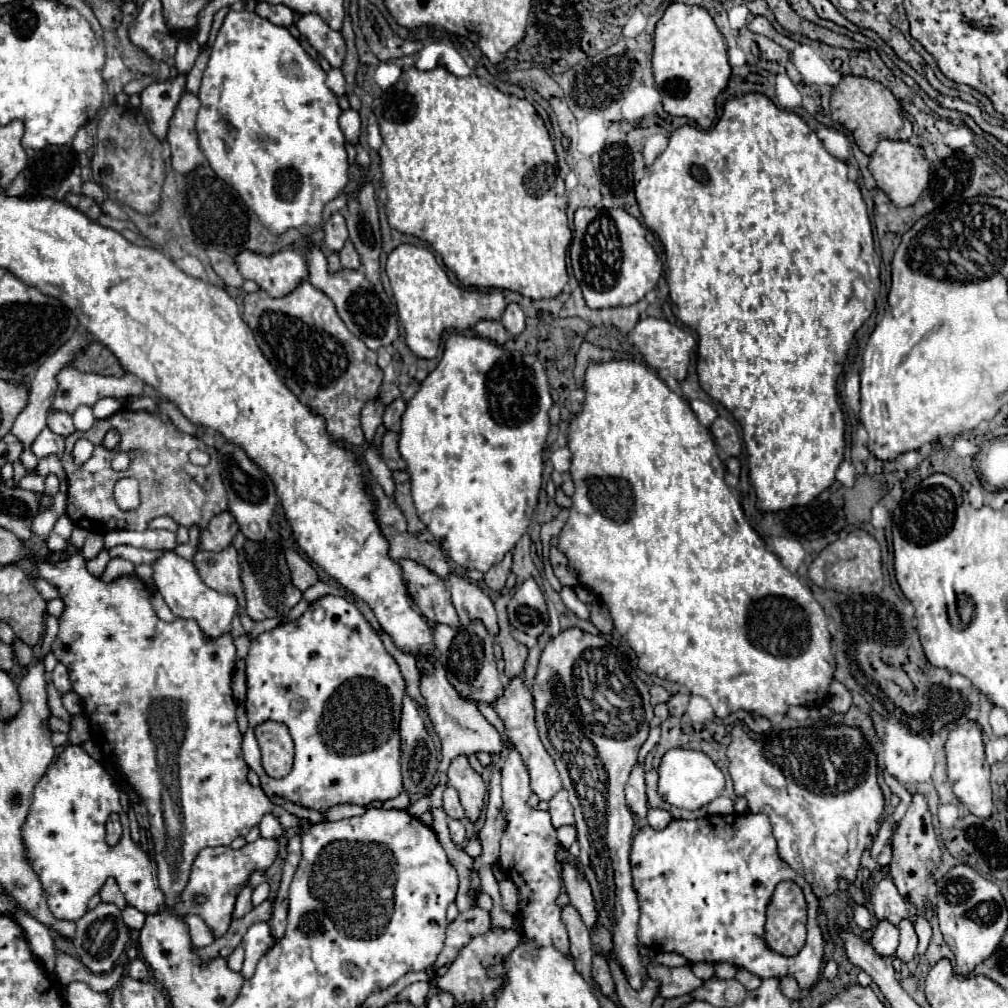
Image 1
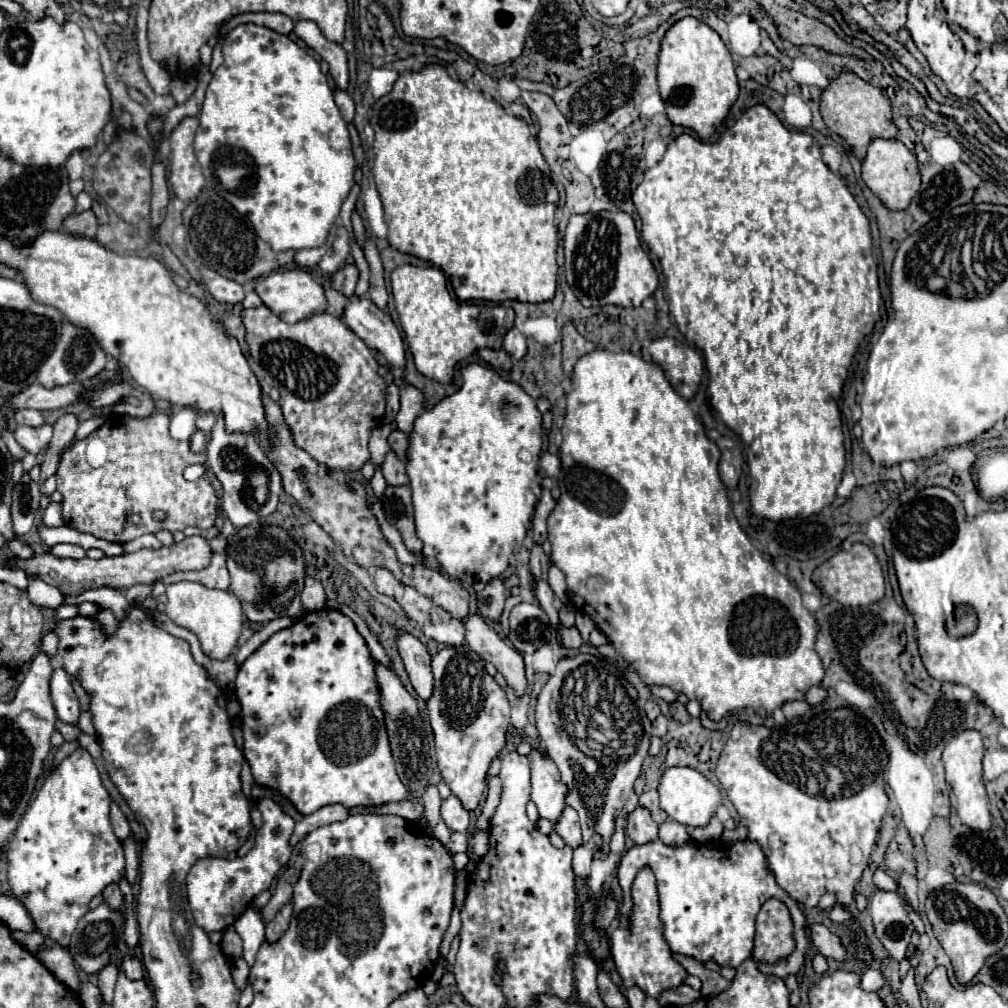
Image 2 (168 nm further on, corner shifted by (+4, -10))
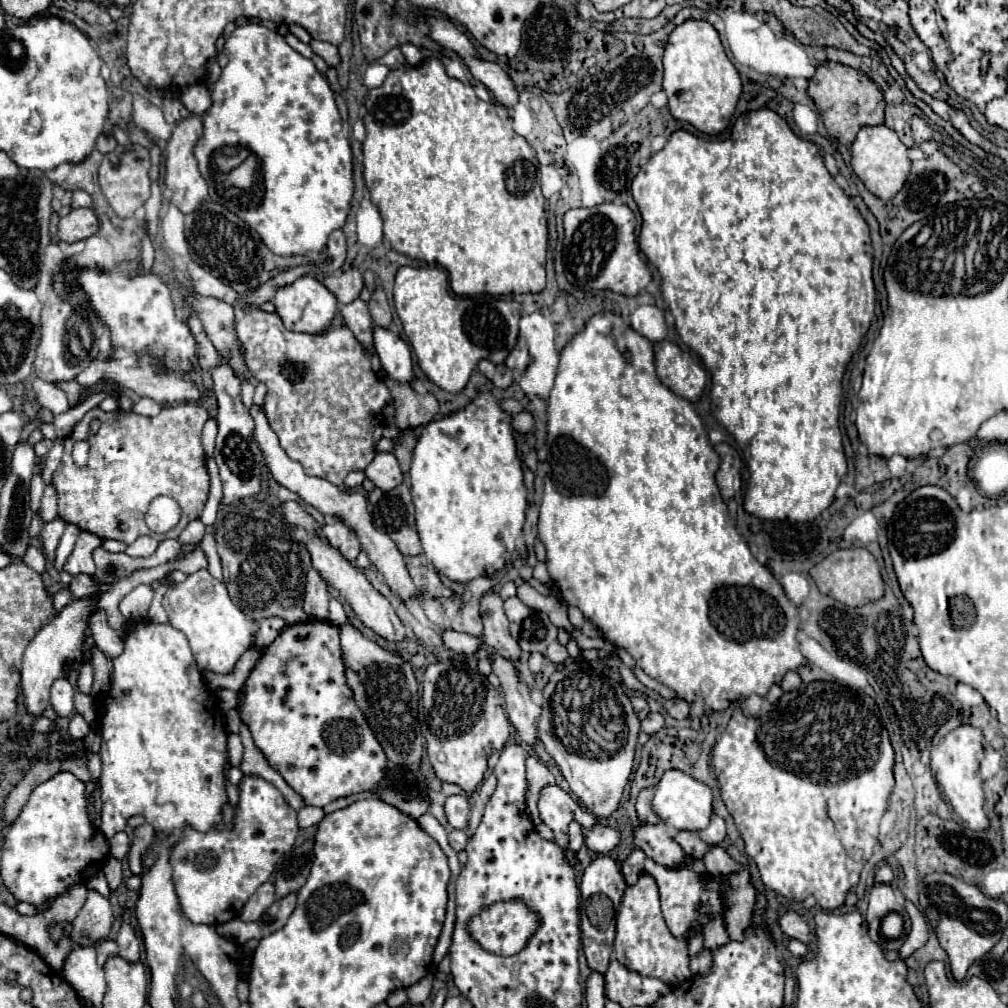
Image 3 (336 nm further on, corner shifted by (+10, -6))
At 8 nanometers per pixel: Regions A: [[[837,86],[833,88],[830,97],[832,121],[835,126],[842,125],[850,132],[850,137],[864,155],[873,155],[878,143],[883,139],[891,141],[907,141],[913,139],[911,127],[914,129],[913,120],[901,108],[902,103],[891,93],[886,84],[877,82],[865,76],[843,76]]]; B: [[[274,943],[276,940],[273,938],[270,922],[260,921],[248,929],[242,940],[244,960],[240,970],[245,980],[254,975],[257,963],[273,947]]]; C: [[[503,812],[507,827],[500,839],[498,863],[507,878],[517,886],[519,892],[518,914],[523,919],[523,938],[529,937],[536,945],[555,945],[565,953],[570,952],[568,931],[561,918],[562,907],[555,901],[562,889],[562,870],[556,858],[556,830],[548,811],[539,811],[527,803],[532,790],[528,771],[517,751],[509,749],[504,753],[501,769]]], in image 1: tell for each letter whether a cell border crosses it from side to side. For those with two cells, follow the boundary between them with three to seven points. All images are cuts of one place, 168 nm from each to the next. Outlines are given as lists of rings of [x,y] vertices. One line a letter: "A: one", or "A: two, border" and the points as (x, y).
A: one
B: one
C: one

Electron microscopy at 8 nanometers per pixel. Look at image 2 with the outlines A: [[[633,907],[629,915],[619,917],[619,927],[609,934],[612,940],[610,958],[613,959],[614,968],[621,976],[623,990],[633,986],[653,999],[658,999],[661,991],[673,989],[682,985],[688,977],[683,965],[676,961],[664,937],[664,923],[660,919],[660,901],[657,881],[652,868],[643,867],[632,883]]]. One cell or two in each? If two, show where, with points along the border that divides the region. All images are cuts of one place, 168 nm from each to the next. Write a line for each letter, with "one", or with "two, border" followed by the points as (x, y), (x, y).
A: one

